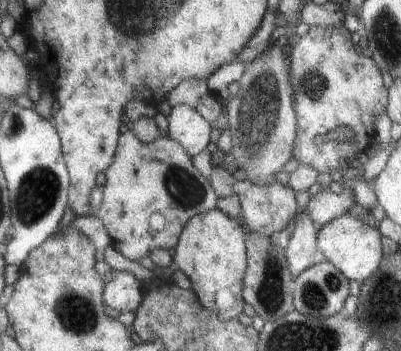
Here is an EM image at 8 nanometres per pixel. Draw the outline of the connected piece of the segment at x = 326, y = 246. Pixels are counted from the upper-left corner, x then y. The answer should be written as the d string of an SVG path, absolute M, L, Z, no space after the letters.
M349 212L343 213L318 229L316 247L318 248L318 259L333 263L347 278L360 284L369 280L382 264L383 245L376 225L371 224L368 220L360 221Z

